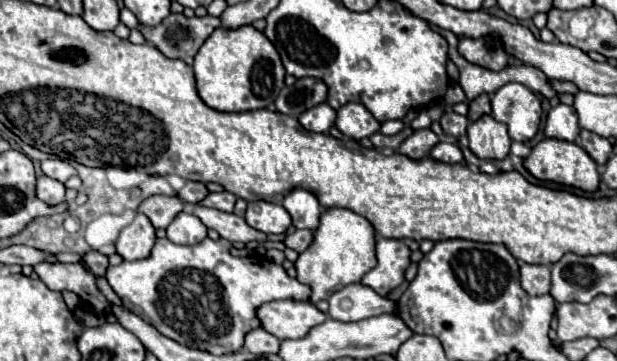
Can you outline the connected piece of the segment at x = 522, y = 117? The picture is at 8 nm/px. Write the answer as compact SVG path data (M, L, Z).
M510 82L492 94L492 116L508 126L512 140L528 142L536 136L542 118L538 96L524 84Z

